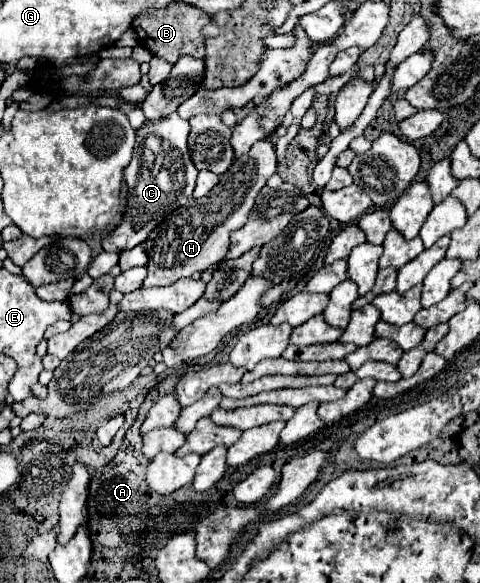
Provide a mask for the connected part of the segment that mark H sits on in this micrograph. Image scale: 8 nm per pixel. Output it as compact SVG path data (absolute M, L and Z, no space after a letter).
M275 131L265 135L265 139L259 139L247 155L235 159L233 167L221 175L221 181L215 185L215 189L209 191L207 197L191 199L187 205L181 205L149 233L143 243L145 253L149 255L143 287L165 287L181 277L191 277L193 273L219 263L227 255L229 233L247 223L247 215L255 203L257 193L277 171L275 147L271 139L273 135Z

